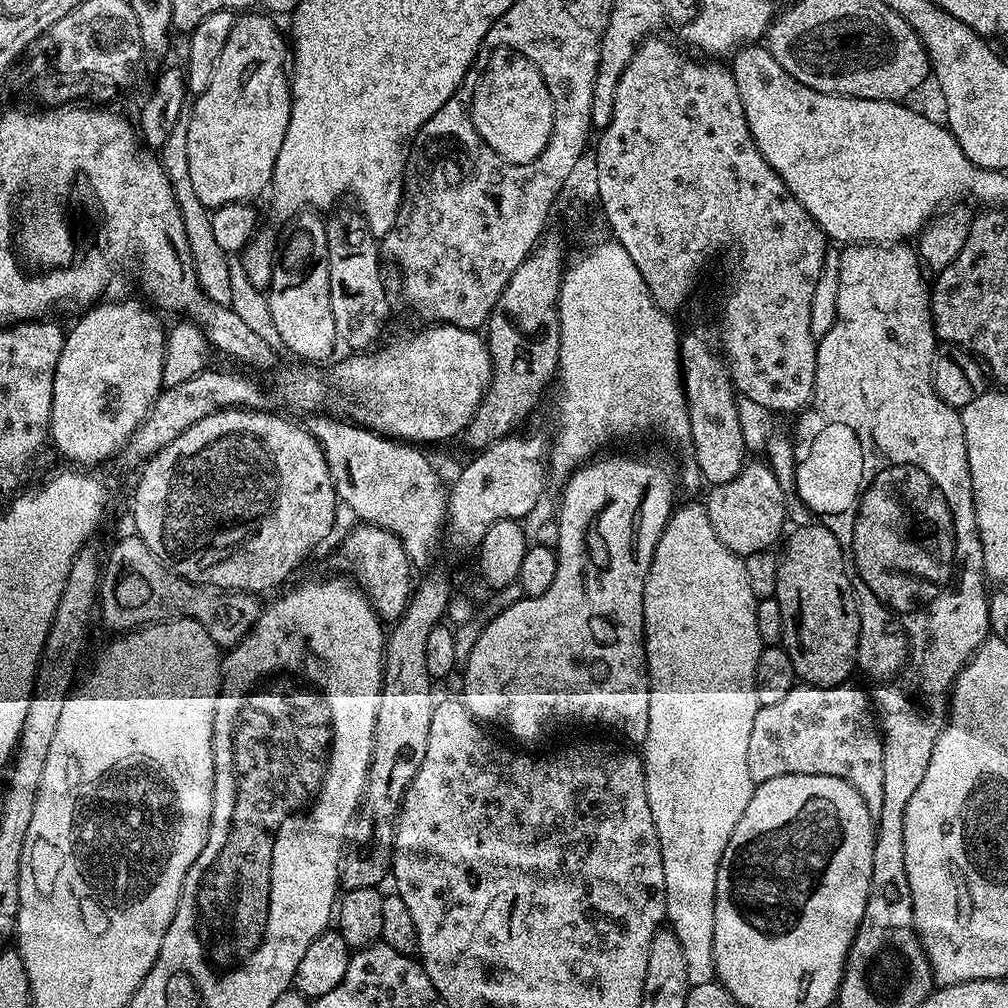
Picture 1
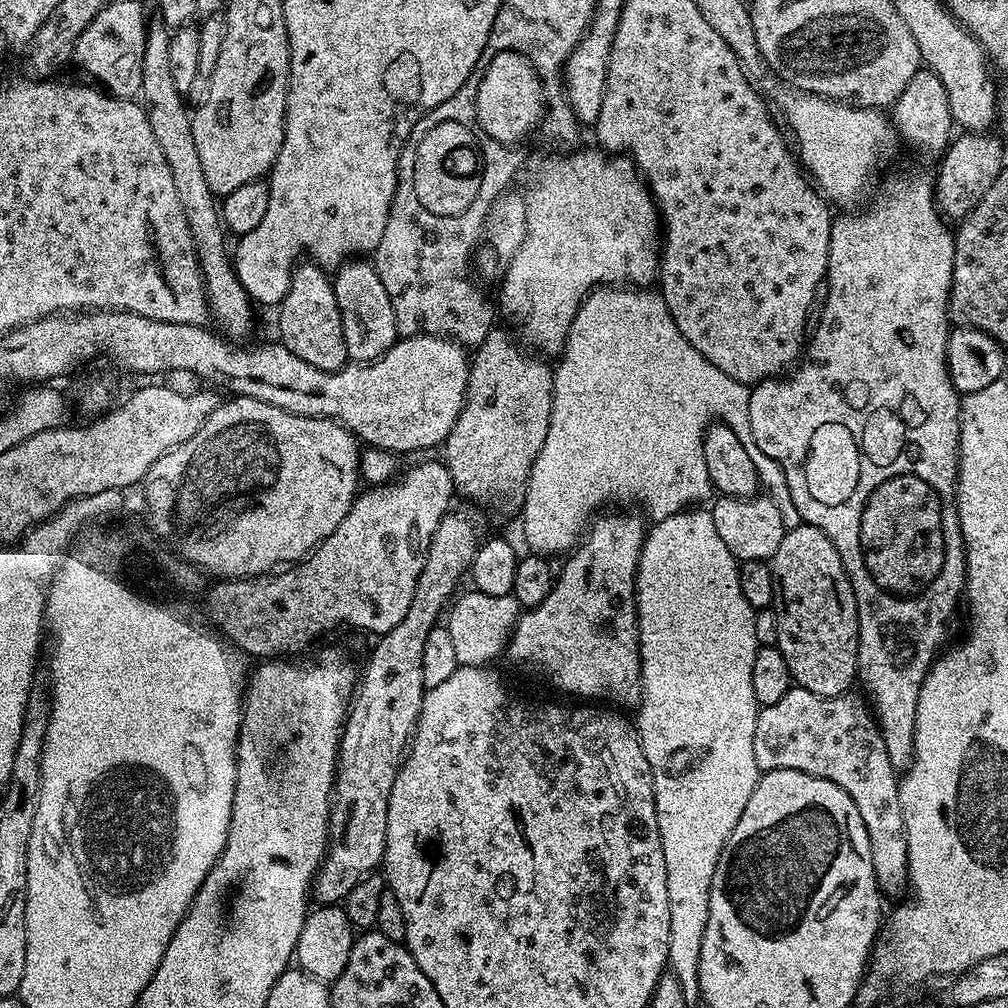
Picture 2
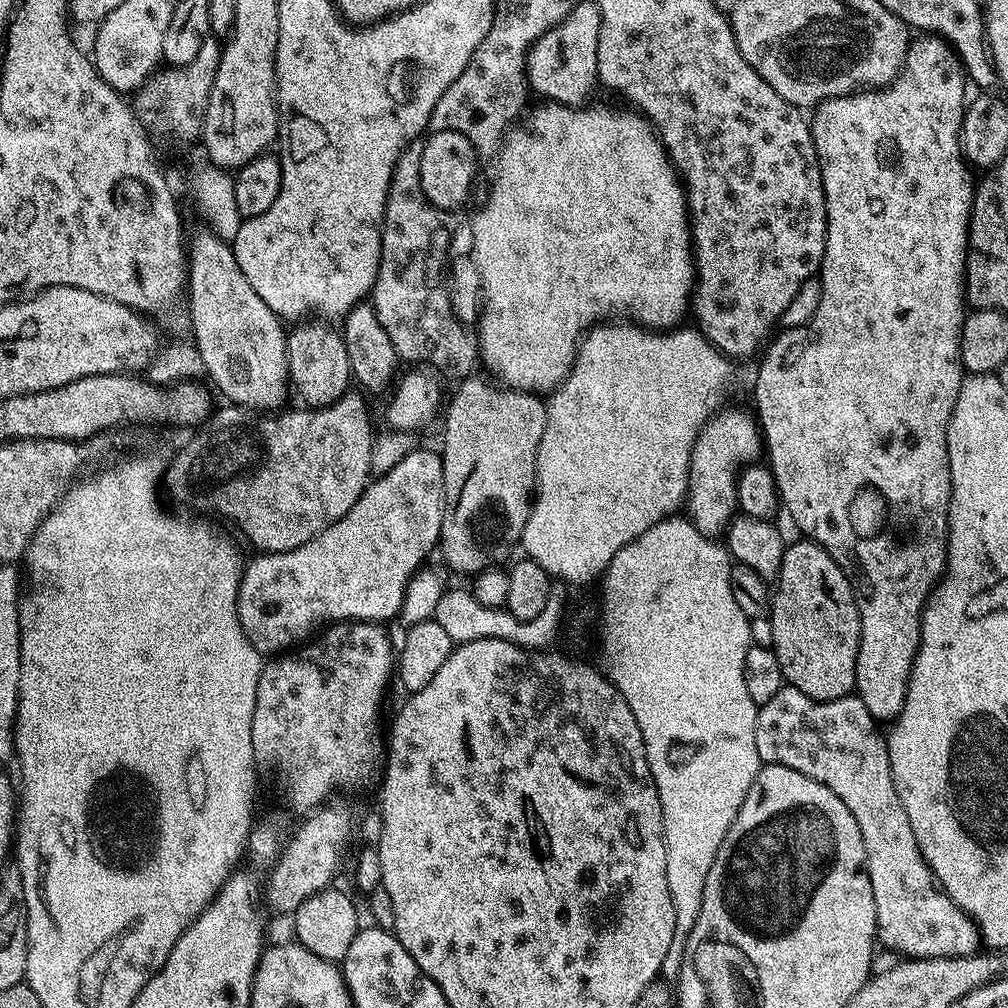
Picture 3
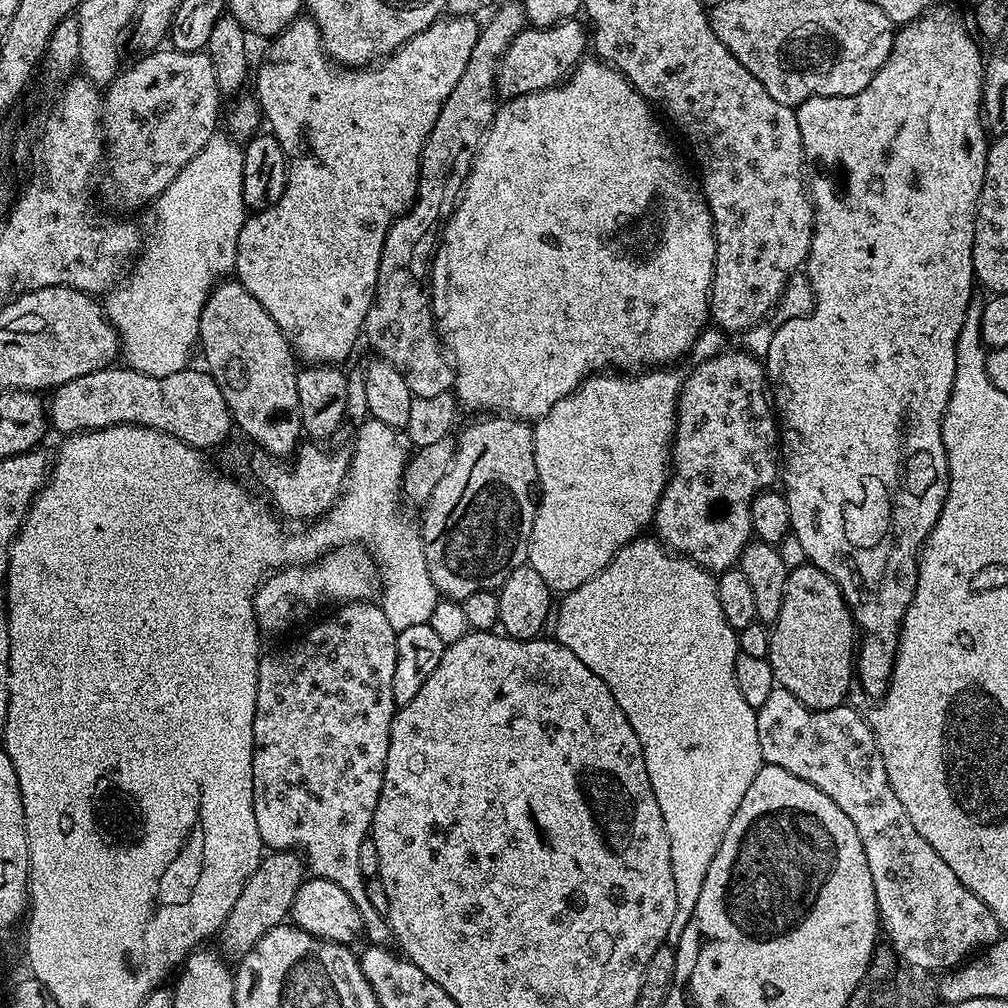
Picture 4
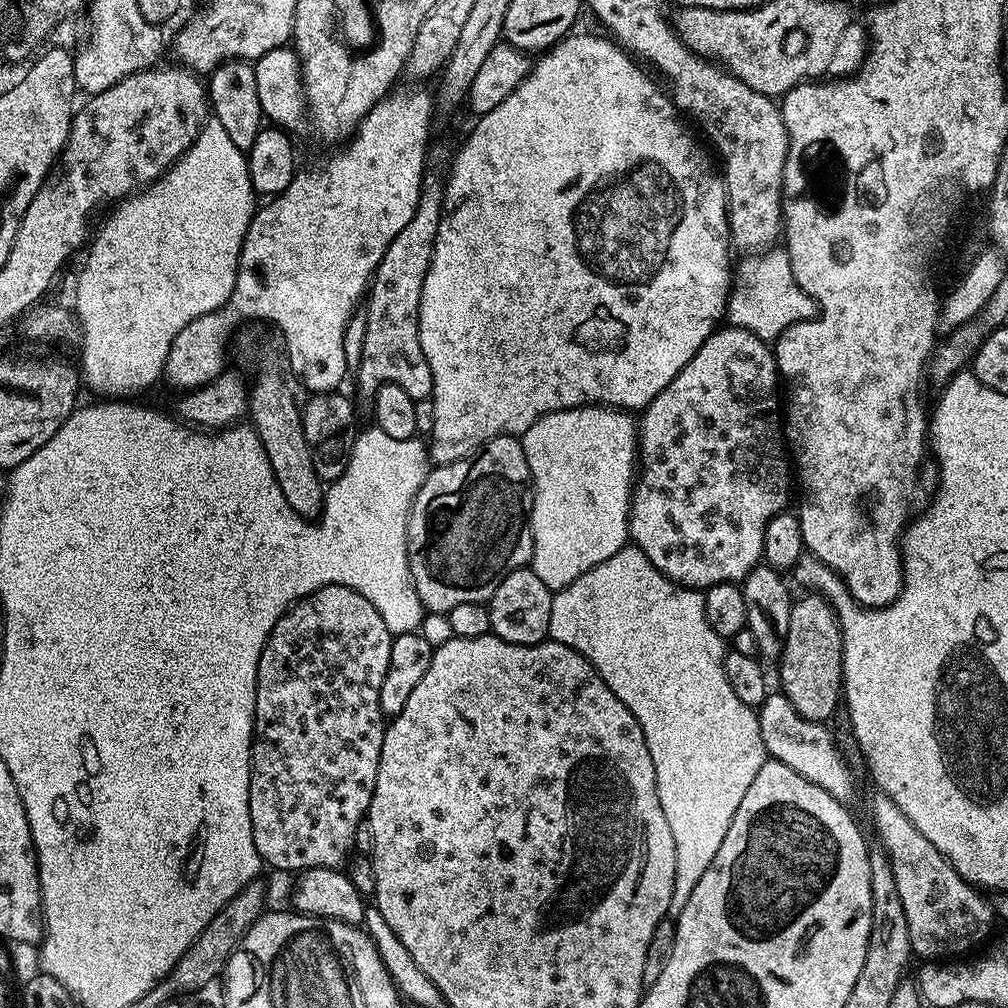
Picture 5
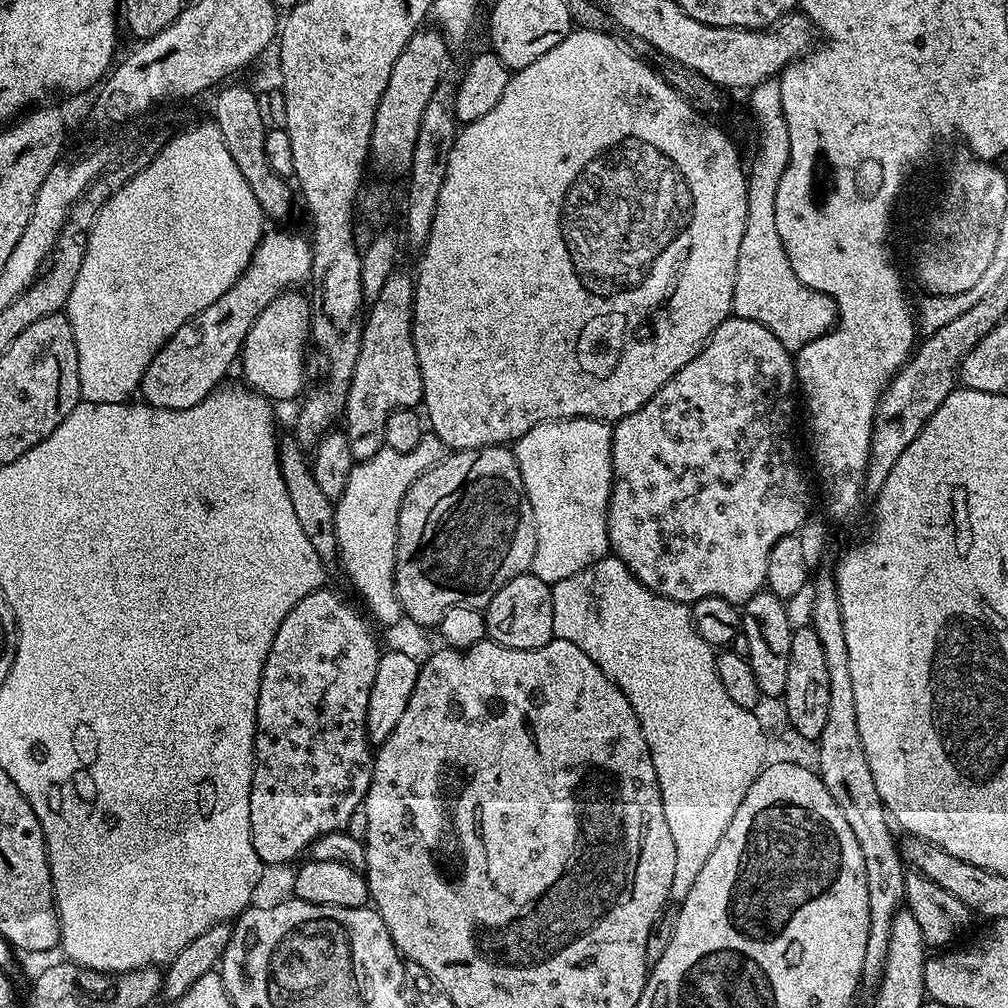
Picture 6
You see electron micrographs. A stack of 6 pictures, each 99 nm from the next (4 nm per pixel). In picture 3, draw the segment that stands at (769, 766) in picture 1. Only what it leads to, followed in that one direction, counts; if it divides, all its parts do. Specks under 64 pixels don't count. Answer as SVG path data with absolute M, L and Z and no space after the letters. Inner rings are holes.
M785 686L774 694L774 698L770 698L770 702L759 705L754 742L764 764L786 766L790 770L798 770L798 774L806 774L806 778L814 778L814 782L822 782L822 786L834 790L834 794L842 798L846 810L854 814L854 822L858 822L858 830L862 830L864 867L874 890L876 939L881 945L885 944L890 951L902 952L903 957L914 960L977 955L982 948L980 929L975 920L966 915L936 883L924 855L920 853L914 830L910 830L910 818L894 786L888 741L880 728L870 710L866 710L855 694L837 700L815 700L802 694L802 690Z

